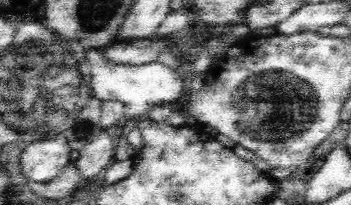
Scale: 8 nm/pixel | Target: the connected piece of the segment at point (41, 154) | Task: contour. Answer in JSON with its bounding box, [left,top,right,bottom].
[19,133,71,183]

